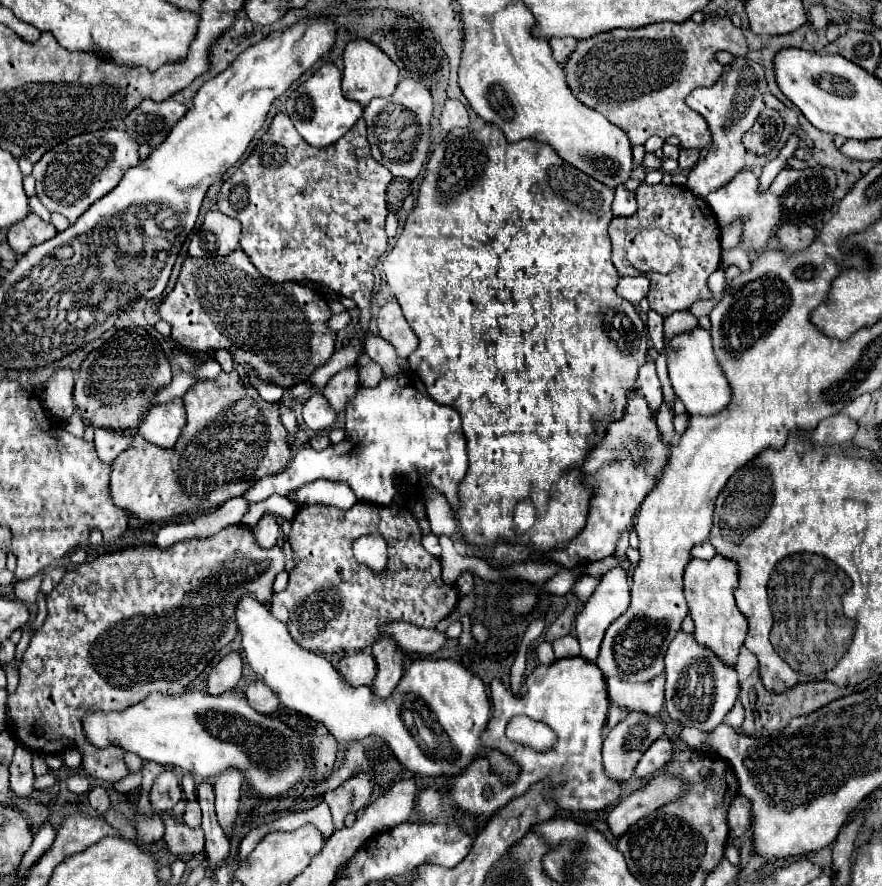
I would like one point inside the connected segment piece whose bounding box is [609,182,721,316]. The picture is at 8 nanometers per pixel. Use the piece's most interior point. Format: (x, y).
(673, 209)

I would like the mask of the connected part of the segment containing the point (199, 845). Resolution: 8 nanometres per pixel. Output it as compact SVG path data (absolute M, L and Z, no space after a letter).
M163 814L165 820L165 844L167 850L173 856L193 856L193 854L201 854L205 848L205 838L203 838L203 830L195 830L195 828L187 828L185 824L177 822L175 818L171 818L171 814Z

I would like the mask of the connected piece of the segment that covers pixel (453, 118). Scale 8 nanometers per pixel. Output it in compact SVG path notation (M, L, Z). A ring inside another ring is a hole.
M447 100L443 106L439 122L441 122L441 128L445 132L449 132L453 128L467 128L469 126L467 108L459 100Z

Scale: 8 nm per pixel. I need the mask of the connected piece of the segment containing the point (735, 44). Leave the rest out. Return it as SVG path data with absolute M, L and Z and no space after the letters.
M713 16L695 24L693 20L685 22L657 22L651 26L643 26L637 30L611 30L597 34L589 40L581 40L577 50L571 54L571 60L565 66L565 76L571 92L589 108L601 112L611 124L621 128L631 144L645 144L651 136L659 136L667 140L669 136L677 136L683 148L703 150L711 144L711 132L701 114L691 110L685 104L689 92L699 86L711 86L719 80L723 66L715 60L715 52L727 50L731 54L747 54L747 44L741 28L733 26L731 18Z

